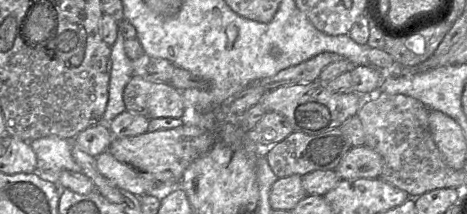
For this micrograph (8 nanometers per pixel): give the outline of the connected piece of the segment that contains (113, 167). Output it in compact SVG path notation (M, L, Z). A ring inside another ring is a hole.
M108 150L95 160L99 172L117 187L138 197L156 192L158 184L154 179L118 161Z

